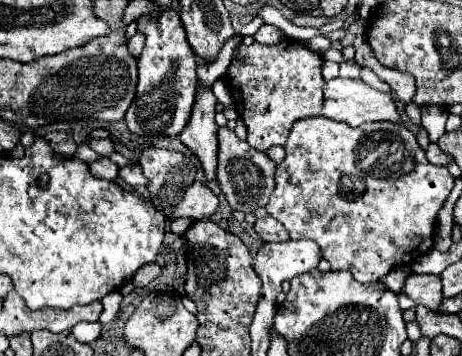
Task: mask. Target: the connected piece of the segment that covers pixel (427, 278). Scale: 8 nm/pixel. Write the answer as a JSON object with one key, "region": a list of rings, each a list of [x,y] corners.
{"region":[[[412,273],[406,279],[402,293],[406,293],[416,305],[424,305],[424,307],[436,311],[442,301],[442,279],[434,277],[434,275]]]}

